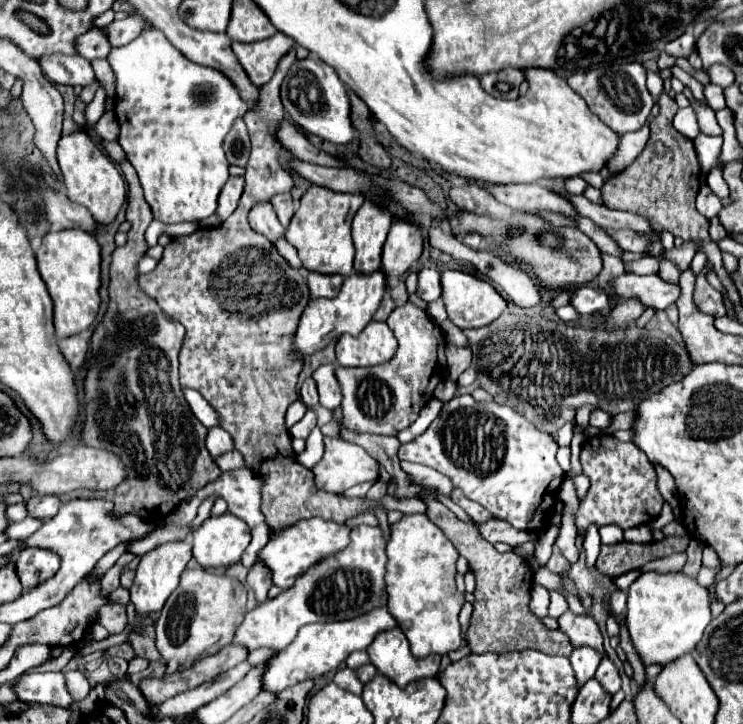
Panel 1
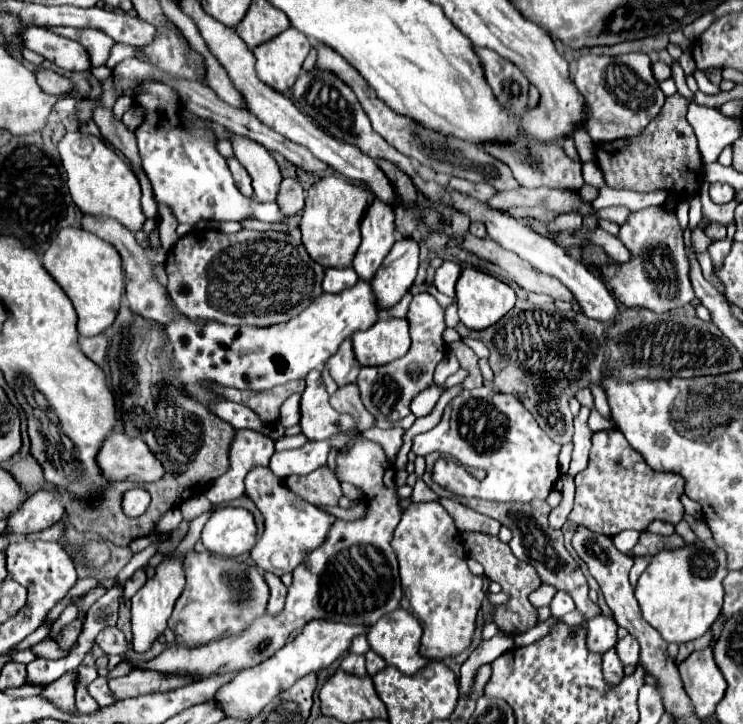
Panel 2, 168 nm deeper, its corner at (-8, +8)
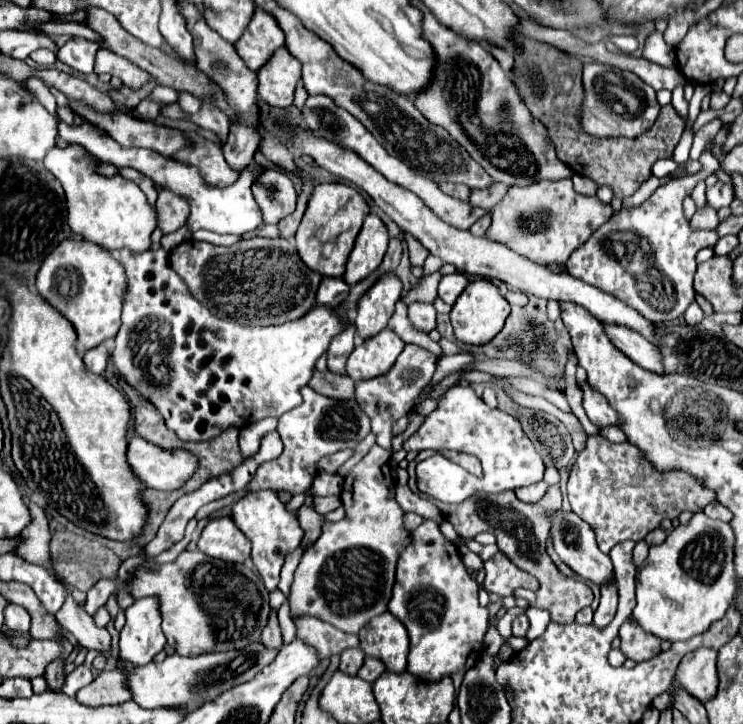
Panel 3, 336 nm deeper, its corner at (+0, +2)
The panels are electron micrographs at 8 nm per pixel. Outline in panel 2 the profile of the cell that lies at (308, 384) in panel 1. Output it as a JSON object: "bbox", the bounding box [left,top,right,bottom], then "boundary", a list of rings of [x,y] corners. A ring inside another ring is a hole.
{"bbox":[301,370,355,440],"boundary":[[[319,370],[307,374],[307,388],[301,398],[301,432],[309,440],[329,440],[337,432],[355,428],[351,416],[343,416],[329,406],[327,390]]]}

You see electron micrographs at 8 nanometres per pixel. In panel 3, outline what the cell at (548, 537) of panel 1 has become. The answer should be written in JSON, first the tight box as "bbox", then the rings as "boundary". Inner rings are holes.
{"bbox":[567,436,715,554],"boundary":[[[589,436],[585,450],[579,454],[577,462],[571,468],[571,476],[567,482],[567,494],[571,502],[571,510],[581,516],[597,534],[597,544],[601,552],[609,554],[609,550],[623,540],[643,540],[651,530],[655,530],[663,518],[675,520],[681,512],[691,510],[699,512],[707,504],[715,502],[715,492],[707,488],[699,478],[683,472],[683,470],[667,470],[659,472],[645,454],[633,444],[613,444],[601,436]]]}

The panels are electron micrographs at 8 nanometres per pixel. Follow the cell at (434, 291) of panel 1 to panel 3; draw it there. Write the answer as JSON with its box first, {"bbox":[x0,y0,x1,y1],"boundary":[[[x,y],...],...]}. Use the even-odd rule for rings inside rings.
{"bbox":[439,272,469,304],"boundary":[[[457,272],[457,274],[447,274],[443,276],[441,284],[439,284],[439,298],[445,300],[447,304],[455,304],[455,300],[459,298],[459,294],[465,290],[465,286],[469,284],[467,276]]]}

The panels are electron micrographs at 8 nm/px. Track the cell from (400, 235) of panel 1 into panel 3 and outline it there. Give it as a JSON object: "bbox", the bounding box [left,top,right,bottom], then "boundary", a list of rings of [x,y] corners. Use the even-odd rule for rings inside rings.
{"bbox":[355,274,401,340],"boundary":[[[395,274],[379,278],[379,282],[371,290],[367,290],[367,294],[359,300],[355,312],[355,326],[361,340],[379,334],[387,326],[399,298],[401,298],[401,280]]]}

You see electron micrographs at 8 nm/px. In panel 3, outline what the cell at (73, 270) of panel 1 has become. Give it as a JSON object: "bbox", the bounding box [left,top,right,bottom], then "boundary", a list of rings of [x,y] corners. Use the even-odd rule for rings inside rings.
{"bbox":[37,238,127,356],"boundary":[[[67,238],[45,258],[37,272],[37,292],[73,324],[77,332],[77,354],[83,356],[119,332],[127,276],[111,252],[87,240]]]}

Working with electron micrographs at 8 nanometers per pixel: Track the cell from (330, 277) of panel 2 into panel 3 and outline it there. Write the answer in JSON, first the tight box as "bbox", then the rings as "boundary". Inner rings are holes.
{"bbox":[317,278,349,306],"boundary":[[[323,278],[317,290],[317,304],[319,306],[339,306],[345,302],[349,294],[349,286],[343,282],[343,278]]]}

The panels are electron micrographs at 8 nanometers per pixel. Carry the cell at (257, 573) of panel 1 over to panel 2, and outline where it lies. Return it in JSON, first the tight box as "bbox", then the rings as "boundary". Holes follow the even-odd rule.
{"bbox":[265,574,287,616],"boundary":[[[265,574],[265,582],[269,586],[269,604],[267,604],[267,614],[275,616],[281,612],[283,604],[285,604],[285,596],[287,596],[287,588],[285,584],[281,582],[279,576],[275,574]]]}

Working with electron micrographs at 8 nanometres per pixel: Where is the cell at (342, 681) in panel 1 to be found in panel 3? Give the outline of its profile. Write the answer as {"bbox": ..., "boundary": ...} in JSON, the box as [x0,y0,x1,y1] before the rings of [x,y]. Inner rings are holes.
{"bbox":[339,648,365,674],"boundary":[[[347,648],[341,652],[341,666],[339,670],[345,674],[357,674],[357,670],[363,666],[365,654],[361,648]]]}

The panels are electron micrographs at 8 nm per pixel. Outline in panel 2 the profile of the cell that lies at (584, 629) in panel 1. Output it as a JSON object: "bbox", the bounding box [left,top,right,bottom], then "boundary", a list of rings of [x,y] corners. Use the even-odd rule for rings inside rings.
{"bbox":[455,496,601,622],"boundary":[[[455,496],[455,498],[463,504],[467,504],[469,508],[473,508],[485,516],[491,516],[491,518],[499,520],[503,526],[507,526],[513,532],[513,540],[509,542],[513,554],[519,560],[525,560],[531,566],[535,566],[535,570],[539,572],[539,578],[545,584],[551,584],[557,590],[565,590],[573,598],[573,602],[575,602],[577,610],[583,614],[585,622],[601,614],[599,606],[595,602],[591,602],[587,596],[589,586],[587,586],[587,580],[579,568],[579,562],[563,546],[563,532],[551,530],[547,524],[547,516],[549,516],[551,508],[545,500],[535,500],[531,504],[499,504],[499,502],[487,502],[481,498],[459,498],[459,496]]]}

